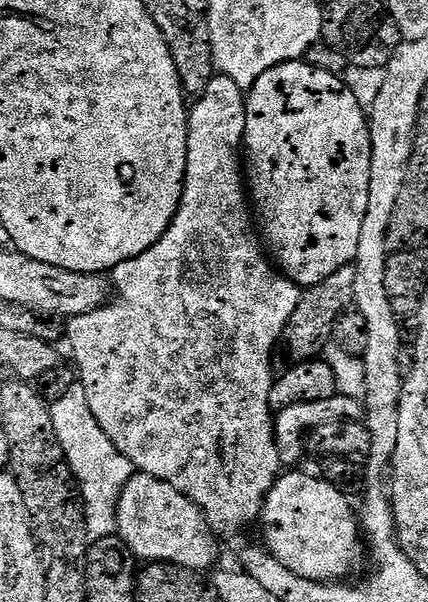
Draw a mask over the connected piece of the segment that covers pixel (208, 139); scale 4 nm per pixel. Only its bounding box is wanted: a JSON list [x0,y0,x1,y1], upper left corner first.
[67,73,302,535]

